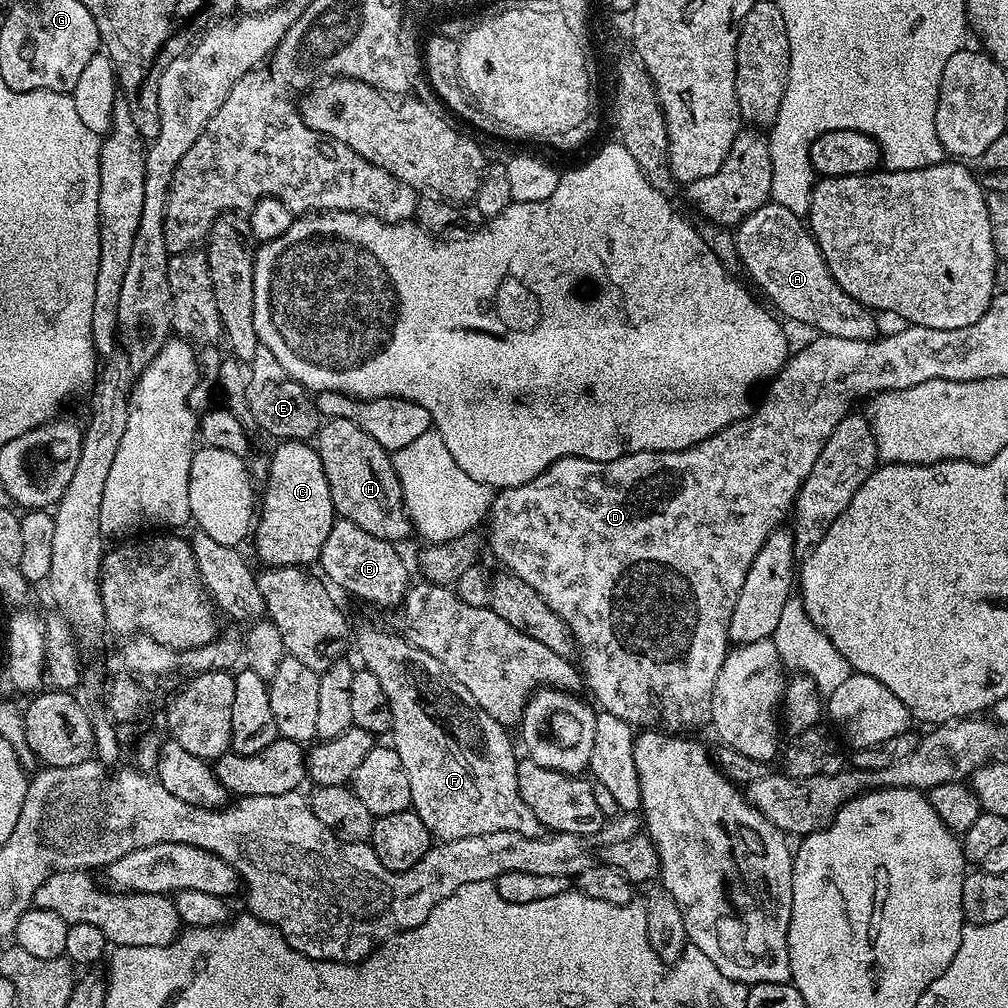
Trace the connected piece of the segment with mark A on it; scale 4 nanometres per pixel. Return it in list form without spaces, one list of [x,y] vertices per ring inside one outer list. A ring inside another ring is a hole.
[[[763,204],[735,225],[734,237],[739,267],[748,271],[749,278],[760,287],[759,295],[785,321],[797,320],[808,328],[816,328],[812,330],[817,333],[834,338],[877,339],[873,309],[850,298],[834,282],[807,223],[786,210],[786,206]]]

